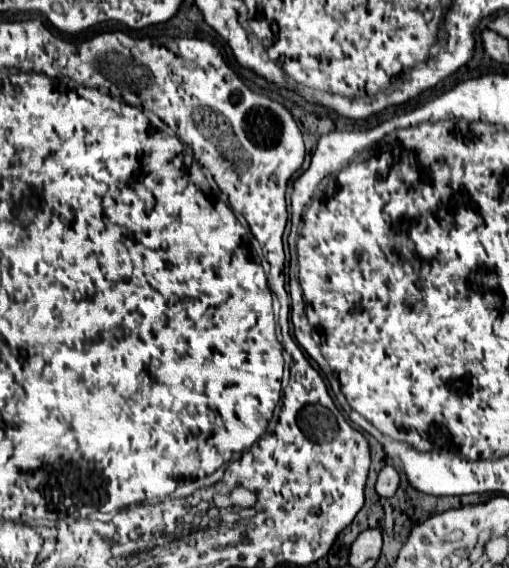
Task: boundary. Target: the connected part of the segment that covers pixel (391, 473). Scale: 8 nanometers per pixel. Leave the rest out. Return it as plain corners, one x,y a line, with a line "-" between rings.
388,463
388,465
380,471
380,475
378,475
376,491
378,491
378,495
382,495
382,497
392,497
392,495
398,491
398,487
400,487
400,475
398,475
398,471
394,469
394,465

